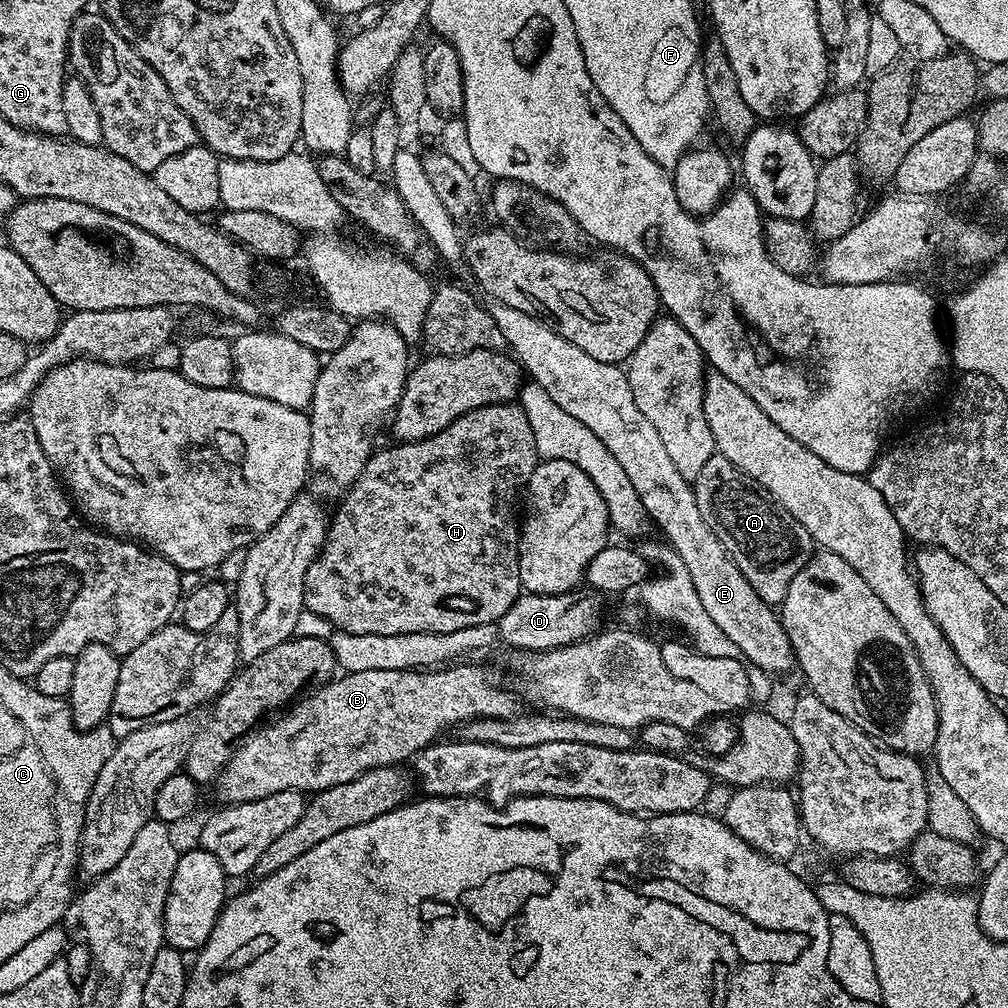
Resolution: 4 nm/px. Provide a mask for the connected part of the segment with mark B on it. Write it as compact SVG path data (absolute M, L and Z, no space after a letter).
M464 662L433 667L431 670L362 670L329 679L317 692L309 691L287 711L277 715L273 724L265 723L257 727L233 751L232 757L214 781L219 803L227 806L258 802L258 798L270 798L270 794L282 794L282 790L315 794L330 786L350 782L366 770L391 764L403 765L444 734L439 732L444 732L447 728L455 729L468 720L507 720L509 716L517 715L517 697L511 691L508 693L506 689L499 688L488 677L486 669L479 668L476 664L462 663Z

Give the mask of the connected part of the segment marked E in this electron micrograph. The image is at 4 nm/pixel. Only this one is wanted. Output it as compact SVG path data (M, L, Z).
M495 302L489 303L486 309L502 330L507 351L518 361L527 379L542 386L566 414L578 418L578 422L593 432L617 459L633 483L647 519L660 527L665 536L661 537L668 547L682 558L706 614L710 614L722 634L734 642L737 653L744 654L753 667L769 674L792 668L794 657L790 638L777 609L754 594L754 586L746 582L742 570L738 570L722 542L718 542L714 530L706 526L706 518L702 518L702 510L698 510L693 485L679 474L655 427L635 405L627 373L617 364L590 358L586 350L574 346L574 342L566 342L566 338L550 325L530 314L522 314L522 310Z

